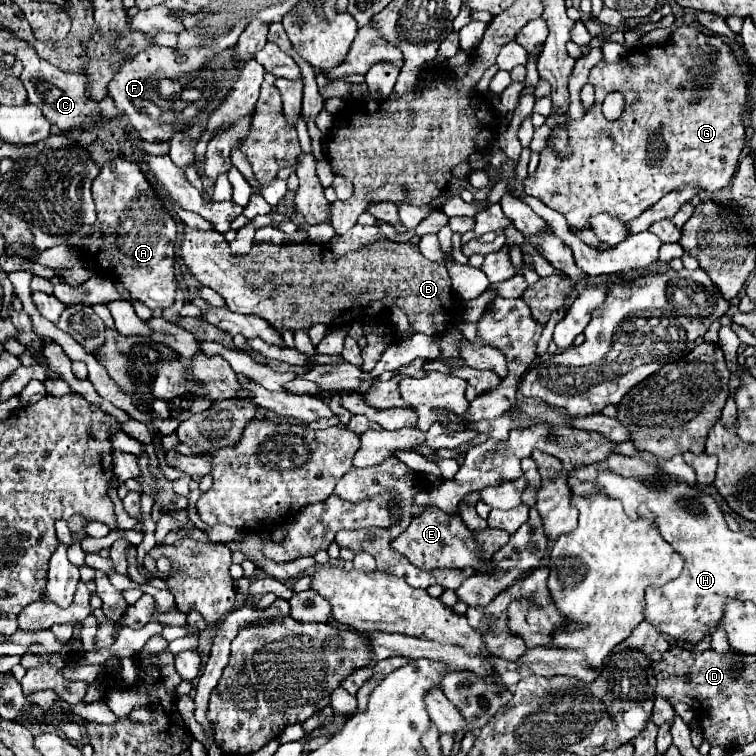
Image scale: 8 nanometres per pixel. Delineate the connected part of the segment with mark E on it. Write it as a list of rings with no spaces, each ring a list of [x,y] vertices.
[[[428,510],[420,516],[412,518],[406,532],[402,532],[392,546],[406,556],[414,566],[420,570],[432,570],[432,568],[466,568],[472,566],[476,572],[484,572],[488,562],[482,562],[478,558],[478,550],[474,548],[474,536],[466,528],[460,516],[456,514],[444,514],[442,510]]]

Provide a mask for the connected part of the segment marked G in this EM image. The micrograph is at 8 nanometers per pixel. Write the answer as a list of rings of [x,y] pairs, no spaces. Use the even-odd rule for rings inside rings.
[[[682,24],[664,46],[644,46],[644,52],[632,50],[618,64],[594,66],[588,84],[594,86],[596,102],[582,120],[568,122],[572,158],[560,160],[552,148],[544,148],[536,172],[524,178],[524,192],[564,214],[572,230],[586,230],[588,218],[600,212],[630,222],[682,184],[698,184],[706,192],[730,184],[746,142],[740,122],[746,82],[732,50],[718,36],[704,36],[696,26]],[[608,92],[620,92],[626,98],[622,116],[610,124],[602,114],[602,100]]]

